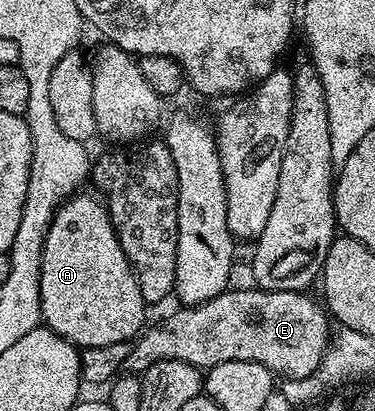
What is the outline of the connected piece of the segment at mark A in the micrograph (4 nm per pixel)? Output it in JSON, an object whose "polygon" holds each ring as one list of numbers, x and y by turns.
{"polygon":[[80,195,69,196,56,209,44,239,40,263,40,318,43,327,80,350,128,344,140,336,146,324,142,290,119,244,108,209,95,195]]}

